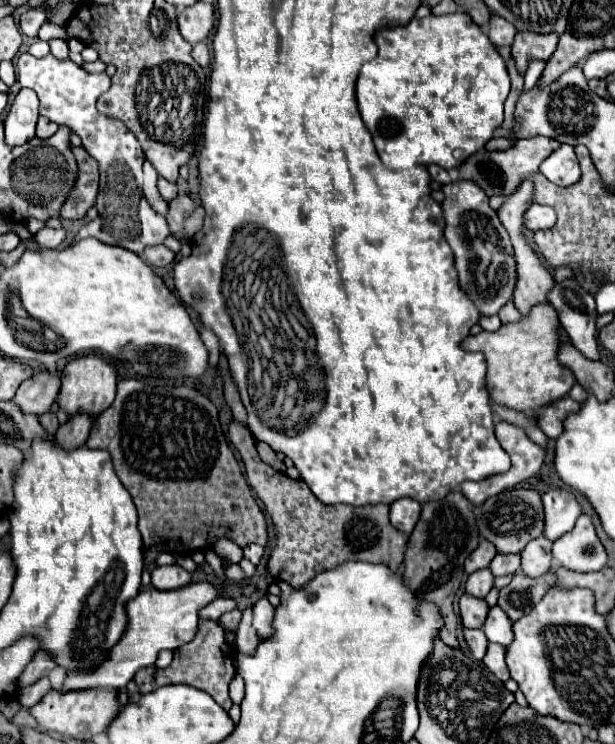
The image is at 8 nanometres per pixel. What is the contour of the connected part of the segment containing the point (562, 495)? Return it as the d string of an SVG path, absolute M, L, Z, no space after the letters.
M555 488L543 494L545 506L545 532L549 540L557 540L561 534L569 532L577 518L581 516L581 504L569 488Z

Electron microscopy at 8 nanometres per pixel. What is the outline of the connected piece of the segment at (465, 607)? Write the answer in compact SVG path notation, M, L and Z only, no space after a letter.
M463 594L459 600L459 610L461 610L461 622L465 628L481 628L487 614L489 614L489 606L485 600Z

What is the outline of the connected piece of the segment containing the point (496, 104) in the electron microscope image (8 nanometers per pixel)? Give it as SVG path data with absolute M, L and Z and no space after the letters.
M465 12L413 18L407 26L377 30L373 42L374 64L365 64L357 78L357 104L387 168L407 170L417 164L437 164L445 170L457 168L465 158L481 150L503 124L503 102L509 94L505 60Z

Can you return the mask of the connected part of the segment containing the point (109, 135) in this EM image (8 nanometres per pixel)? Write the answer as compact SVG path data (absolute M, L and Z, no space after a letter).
M51 53L42 59L33 58L31 54L21 54L17 60L17 82L21 84L21 88L35 90L35 94L41 100L41 116L45 116L47 120L59 126L69 126L81 138L83 148L99 164L99 176L101 176L99 194L97 194L99 218L81 226L75 240L93 236L105 244L121 246L135 254L141 254L147 246L163 244L163 240L169 236L167 222L161 214L151 210L149 202L143 196L143 190L137 186L135 170L131 164L133 160L135 162L139 160L139 164L143 164L143 150L139 146L139 140L135 138L133 132L129 132L129 128L121 120L109 118L95 108L97 98L105 90L109 90L111 78L105 72L89 74L70 59L58 60Z

